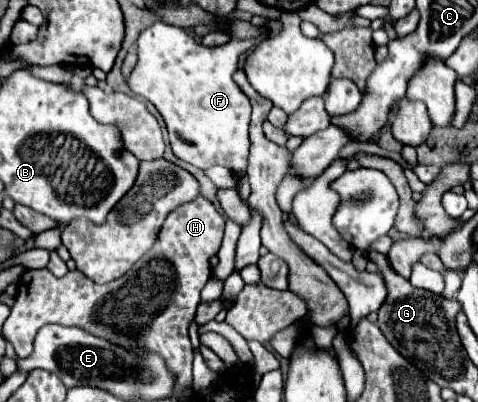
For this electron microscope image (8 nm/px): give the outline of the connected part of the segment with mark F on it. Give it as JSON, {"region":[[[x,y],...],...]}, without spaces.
{"region":[[[155,21],[139,33],[137,65],[127,83],[135,95],[145,97],[157,107],[165,119],[171,149],[179,159],[199,169],[221,165],[241,173],[247,167],[251,103],[233,83],[233,73],[237,71],[239,55],[265,39],[263,36],[258,41],[229,41],[219,47],[207,47],[197,43],[185,29],[163,21]]]}

